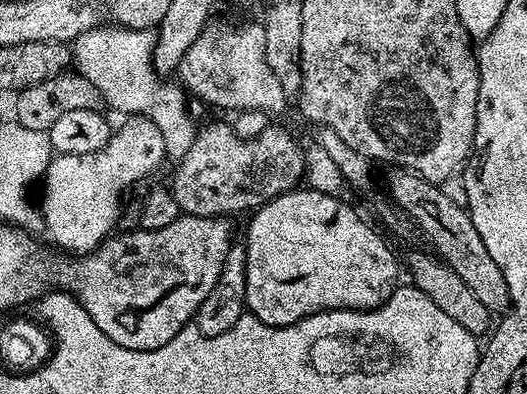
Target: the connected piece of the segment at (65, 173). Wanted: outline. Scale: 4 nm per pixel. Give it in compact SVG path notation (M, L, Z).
M147 116L129 118L121 127L118 125L107 140L107 144L103 144L103 148L99 148L99 152L91 152L87 156L57 154L44 174L45 199L39 202L41 216L46 220L48 241L54 247L65 252L92 252L96 250L106 238L114 233L115 208L121 206L123 195L129 190L128 186L132 182L139 181L144 174L151 173L160 162L163 162L164 158L163 132L159 132L157 125Z

